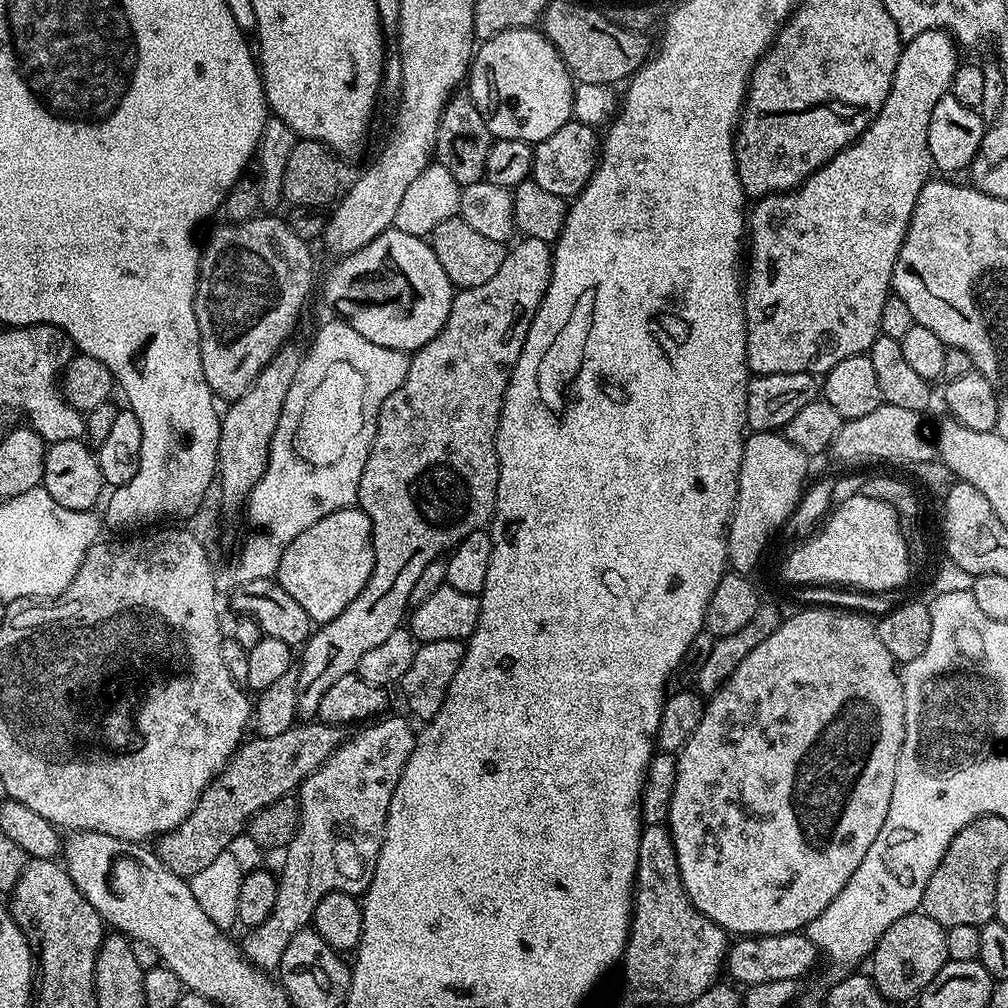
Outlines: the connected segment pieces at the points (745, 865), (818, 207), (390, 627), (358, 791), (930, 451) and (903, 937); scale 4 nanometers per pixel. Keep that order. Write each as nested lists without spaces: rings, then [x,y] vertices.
[[[808,608],[805,612],[794,613],[789,620],[788,617],[781,619],[774,634],[770,634],[770,638],[766,638],[766,642],[758,642],[758,646],[754,646],[754,650],[750,650],[750,654],[746,654],[746,658],[742,658],[738,670],[734,670],[734,674],[729,680],[718,691],[711,693],[702,714],[702,722],[698,722],[698,726],[692,731],[690,738],[676,756],[678,778],[674,782],[674,798],[670,798],[666,827],[669,834],[672,835],[680,877],[684,883],[686,894],[692,899],[693,906],[703,916],[713,920],[719,928],[729,934],[737,932],[735,935],[740,938],[799,933],[801,930],[807,929],[808,923],[814,918],[818,918],[822,914],[822,910],[826,910],[826,906],[830,906],[830,902],[834,902],[834,898],[838,898],[838,890],[842,890],[842,886],[846,886],[846,882],[850,882],[854,870],[858,870],[862,858],[866,858],[866,850],[870,850],[874,838],[878,838],[878,830],[882,830],[882,822],[886,822],[886,810],[890,810],[890,794],[894,794],[894,770],[898,770],[898,754],[902,754],[905,718],[906,702],[904,701],[898,664],[892,659],[890,650],[886,650],[886,646],[882,646],[882,638],[878,638],[876,624],[873,621],[868,621],[866,617],[859,616],[856,612],[835,612],[832,608]]]
[[[931,28],[918,34],[913,40],[907,41],[900,49],[898,70],[894,70],[894,82],[890,94],[886,94],[886,102],[880,113],[872,119],[868,129],[856,139],[855,144],[849,144],[836,155],[833,160],[826,162],[810,178],[800,183],[799,188],[791,192],[769,192],[755,201],[750,208],[750,240],[752,236],[752,269],[746,272],[746,287],[744,293],[744,313],[748,323],[746,334],[746,350],[748,351],[748,366],[755,375],[762,374],[798,374],[811,372],[827,374],[831,368],[838,366],[842,358],[859,356],[867,353],[881,335],[882,306],[886,306],[886,298],[892,292],[892,275],[896,259],[900,256],[902,244],[908,233],[908,227],[914,214],[914,206],[918,194],[922,194],[922,186],[933,175],[934,165],[930,158],[930,142],[928,127],[930,114],[934,114],[934,106],[938,98],[949,95],[952,91],[952,79],[958,67],[956,60],[958,44],[943,28]]]
[[[538,238],[521,241],[513,252],[511,249],[505,255],[501,269],[494,278],[490,278],[490,282],[461,288],[453,295],[452,309],[442,330],[430,338],[426,346],[411,353],[406,382],[386,398],[376,414],[374,442],[356,495],[356,504],[370,518],[376,559],[374,570],[358,598],[354,598],[338,618],[319,625],[302,645],[296,672],[296,689],[300,695],[298,713],[301,717],[315,717],[320,710],[322,694],[326,694],[338,678],[353,675],[358,662],[362,662],[362,654],[386,642],[386,638],[405,623],[410,608],[410,590],[414,590],[414,582],[418,582],[422,570],[455,548],[466,534],[483,529],[496,513],[500,469],[496,431],[500,411],[510,374],[524,349],[528,327],[536,317],[538,306],[542,306],[542,298],[548,293],[552,277],[553,249],[549,241]]]
[[[385,715],[383,718],[361,727],[364,729],[362,729],[353,740],[352,737],[345,739],[340,748],[334,750],[334,754],[330,754],[330,758],[326,758],[326,762],[322,767],[318,770],[314,770],[314,774],[310,774],[300,783],[298,789],[300,821],[298,822],[298,830],[294,834],[294,838],[282,852],[282,856],[284,856],[284,869],[278,872],[278,898],[274,901],[274,910],[266,918],[266,922],[262,922],[257,928],[251,929],[251,931],[247,933],[248,937],[242,940],[244,959],[255,964],[256,967],[262,969],[263,972],[272,974],[279,969],[280,963],[282,962],[282,954],[285,953],[286,946],[290,946],[290,938],[294,938],[294,934],[298,934],[304,928],[311,925],[314,909],[318,907],[318,902],[322,902],[322,898],[326,898],[326,894],[330,894],[331,892],[344,892],[347,896],[360,898],[367,892],[370,882],[374,878],[374,866],[378,866],[378,854],[380,853],[380,844],[384,840],[384,827],[386,826],[386,814],[390,806],[390,798],[394,798],[394,786],[398,786],[398,778],[402,778],[402,770],[406,766],[406,762],[414,750],[417,737],[414,728],[412,732],[411,726],[408,725],[402,717],[387,716],[388,715]]]
[[[883,402],[878,410],[870,410],[866,418],[845,420],[838,430],[830,449],[831,455],[840,460],[885,460],[888,464],[930,463],[937,455],[935,443],[924,437],[920,429],[921,413],[905,410],[902,406],[890,406]]]
[[[917,910],[898,918],[898,922],[894,922],[894,926],[890,926],[886,934],[882,934],[870,957],[870,975],[885,1001],[915,1001],[930,978],[934,978],[934,974],[938,974],[938,970],[942,970],[942,966],[948,961],[946,929],[934,922],[934,918],[927,916],[923,910]]]

